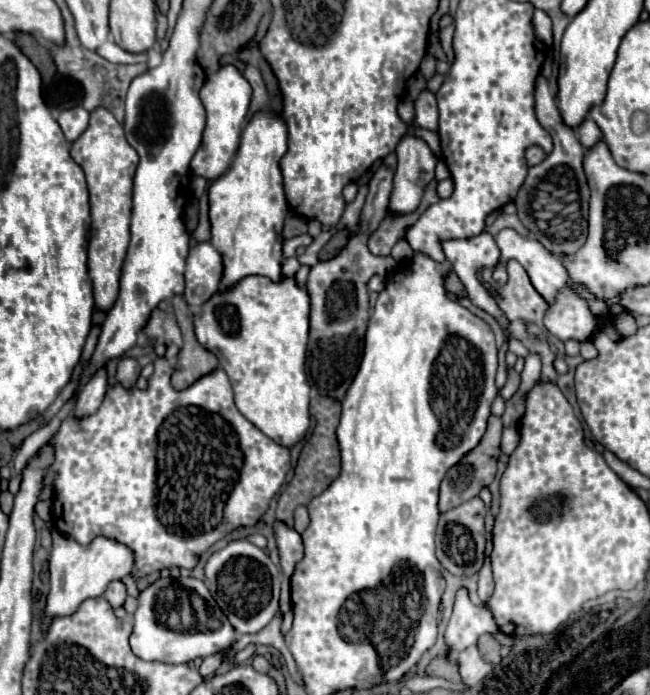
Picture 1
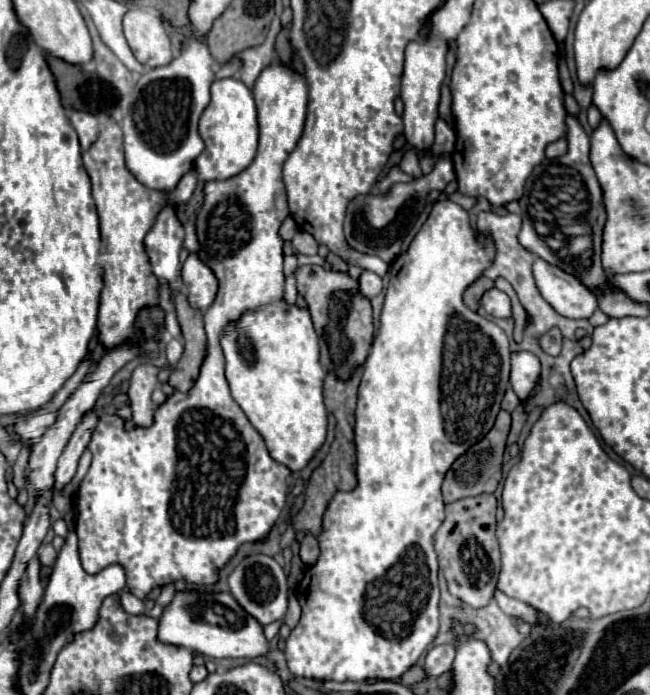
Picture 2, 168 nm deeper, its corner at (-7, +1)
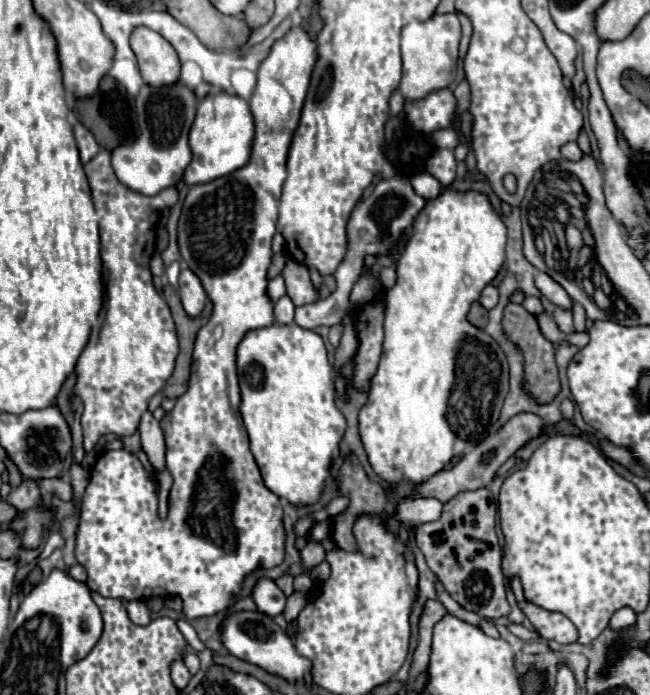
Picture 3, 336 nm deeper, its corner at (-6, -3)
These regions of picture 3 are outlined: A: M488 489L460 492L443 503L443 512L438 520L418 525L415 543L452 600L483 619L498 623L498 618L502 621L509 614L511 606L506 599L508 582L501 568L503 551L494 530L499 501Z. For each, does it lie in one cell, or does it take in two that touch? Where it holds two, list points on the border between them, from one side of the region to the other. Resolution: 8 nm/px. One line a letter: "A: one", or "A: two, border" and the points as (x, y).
A: one

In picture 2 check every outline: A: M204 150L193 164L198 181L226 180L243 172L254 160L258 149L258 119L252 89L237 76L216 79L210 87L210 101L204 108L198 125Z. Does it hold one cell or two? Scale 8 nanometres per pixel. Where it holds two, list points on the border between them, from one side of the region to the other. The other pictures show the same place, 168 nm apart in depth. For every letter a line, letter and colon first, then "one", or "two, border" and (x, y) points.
A: one

